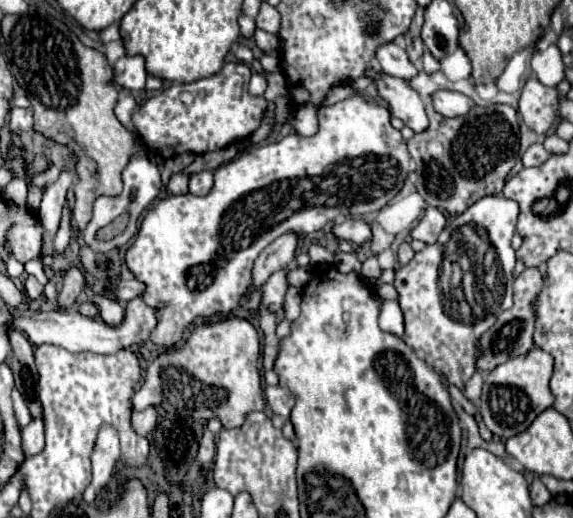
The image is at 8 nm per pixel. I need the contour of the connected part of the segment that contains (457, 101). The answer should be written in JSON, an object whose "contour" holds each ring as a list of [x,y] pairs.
{"contour":[[[435,91],[429,95],[433,109],[443,117],[459,117],[471,109],[471,99],[455,91]]]}

